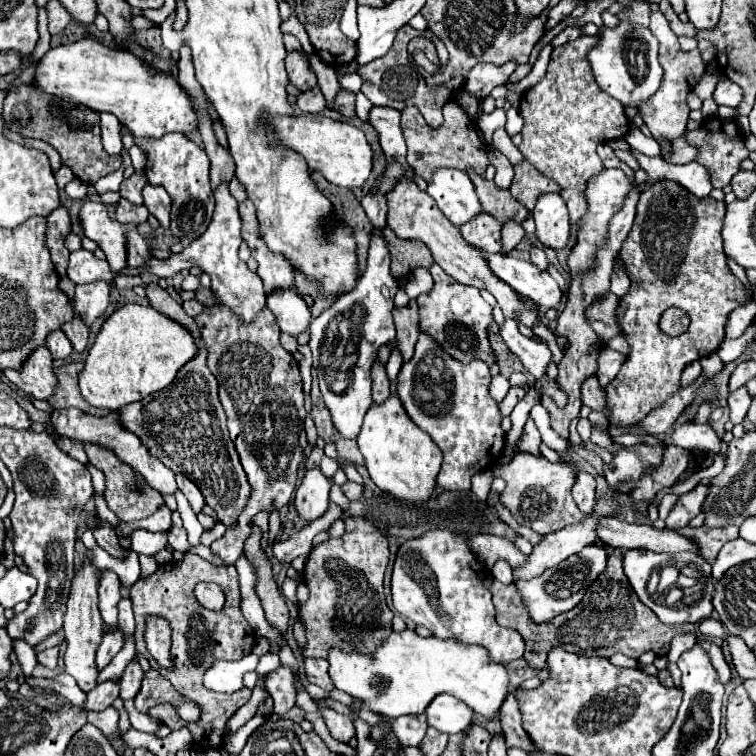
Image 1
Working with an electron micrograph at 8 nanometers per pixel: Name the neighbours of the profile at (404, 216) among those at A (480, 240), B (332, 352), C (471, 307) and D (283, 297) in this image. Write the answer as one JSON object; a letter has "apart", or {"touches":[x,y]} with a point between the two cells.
{"A":{"touches":[470,244]},"B":{"touches":[385,199]},"C":{"touches":[454,277]},"D":"apart"}

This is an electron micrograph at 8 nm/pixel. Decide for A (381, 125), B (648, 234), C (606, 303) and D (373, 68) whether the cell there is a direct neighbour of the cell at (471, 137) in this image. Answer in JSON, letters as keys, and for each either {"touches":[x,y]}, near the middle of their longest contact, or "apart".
{"A":{"touches":[403,137]},"B":"apart","C":"apart","D":{"touches":[424,117]}}

